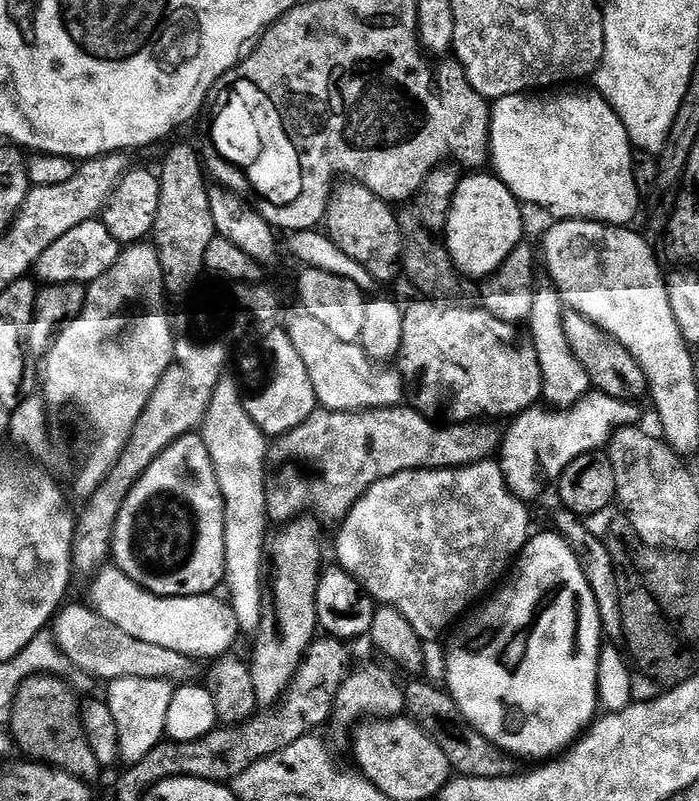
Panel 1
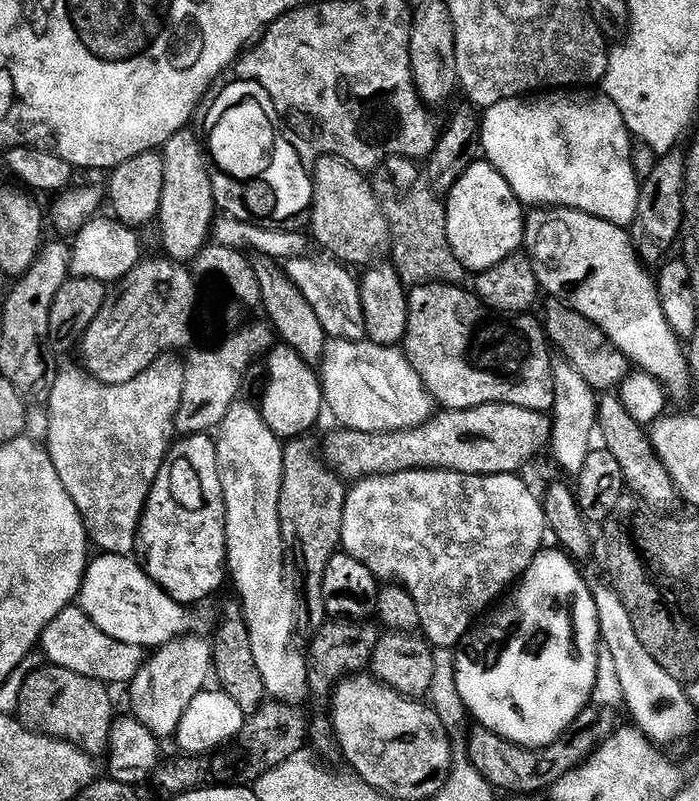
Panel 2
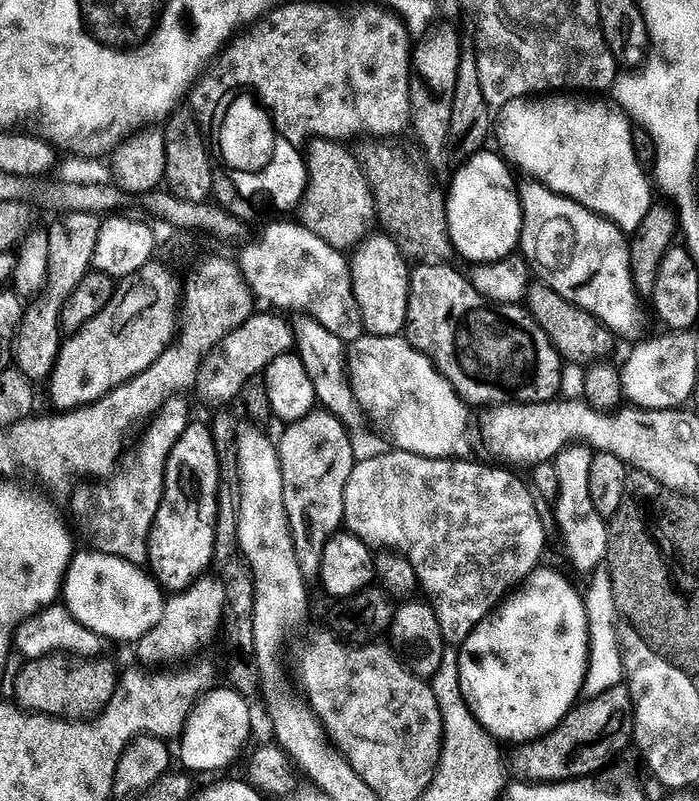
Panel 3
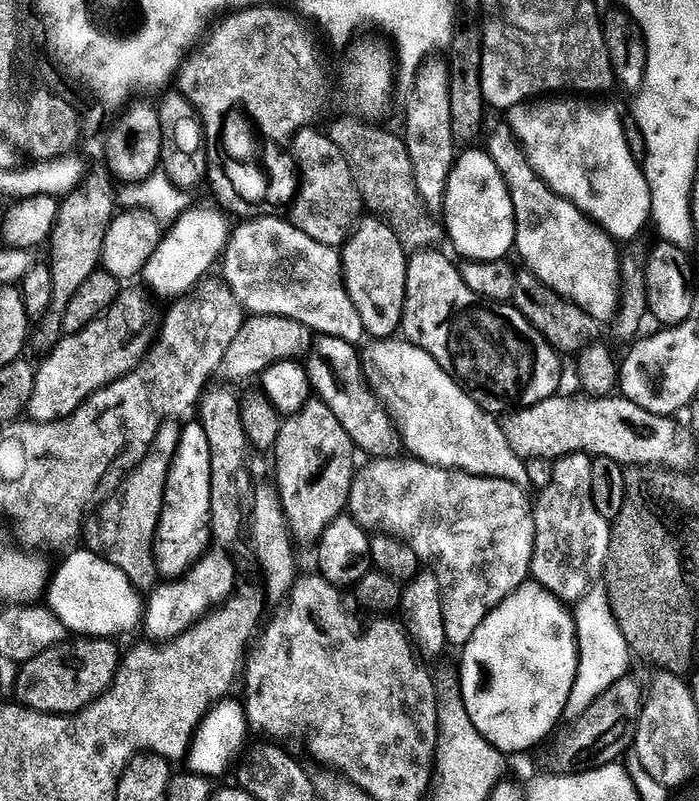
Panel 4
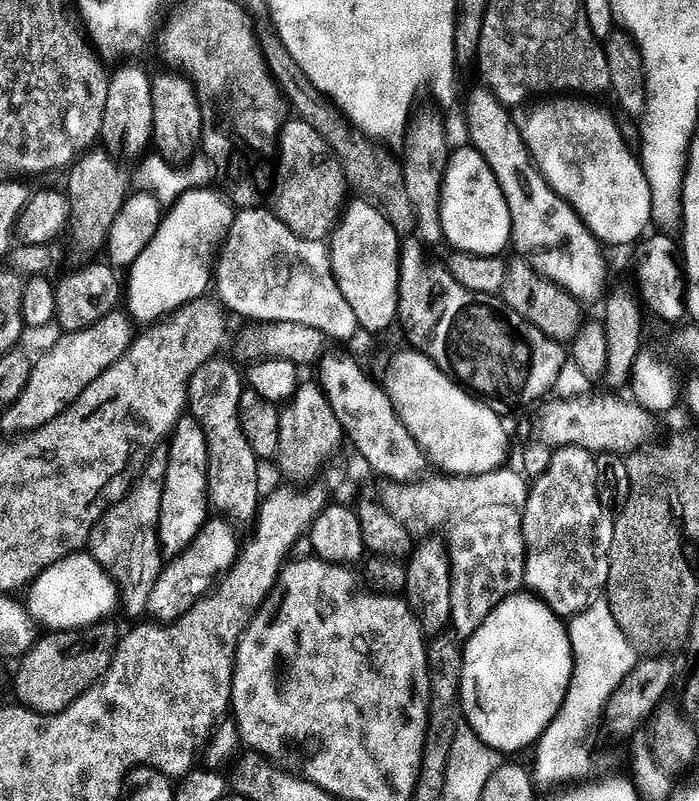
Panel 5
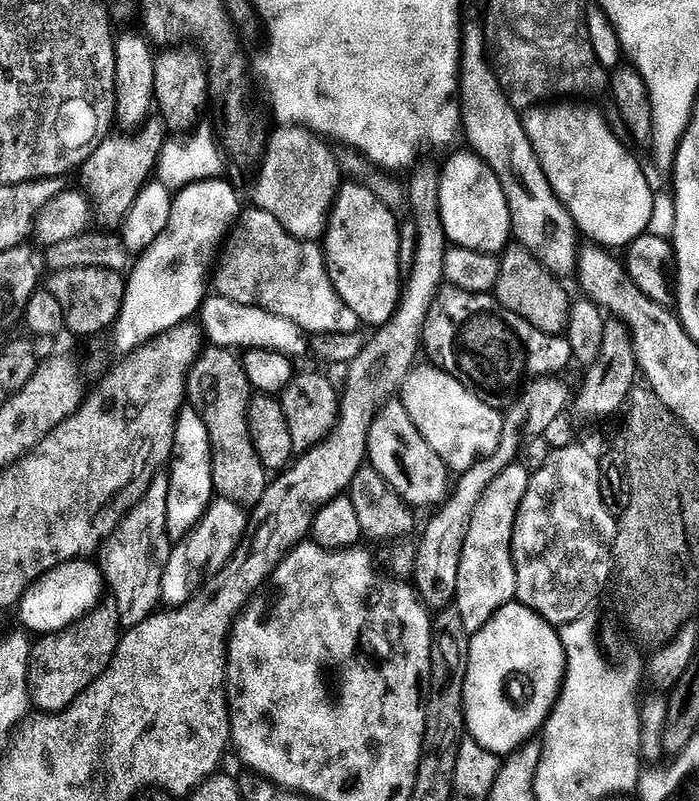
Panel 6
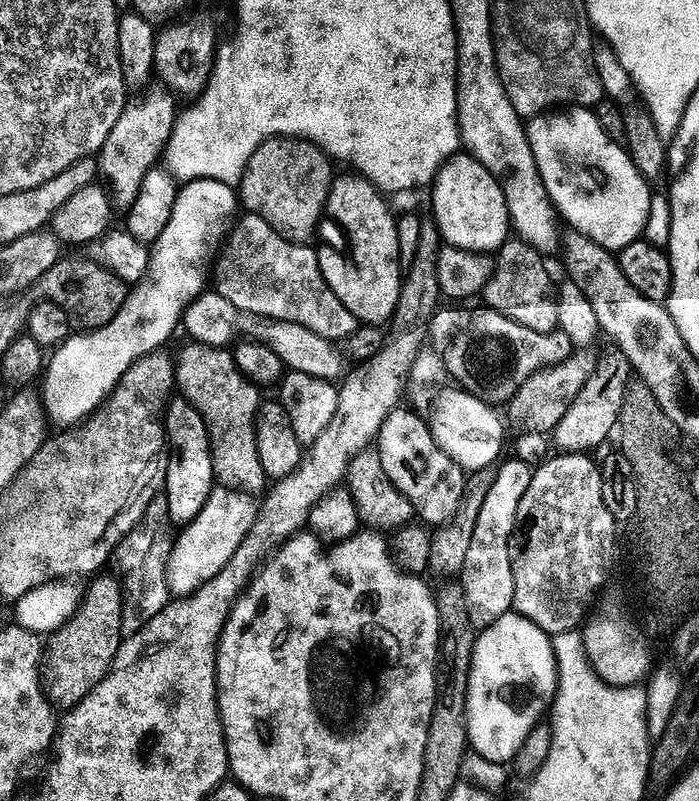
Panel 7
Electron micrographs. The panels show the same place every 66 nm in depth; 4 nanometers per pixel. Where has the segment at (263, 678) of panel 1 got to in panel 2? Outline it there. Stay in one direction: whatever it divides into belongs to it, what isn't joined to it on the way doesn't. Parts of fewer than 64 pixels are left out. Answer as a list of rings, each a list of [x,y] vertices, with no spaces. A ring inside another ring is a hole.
[[[294,438],[285,445],[284,474],[278,510],[280,520],[292,522],[298,528],[298,534],[304,542],[304,554],[308,558],[318,560],[320,556],[330,557],[337,551],[347,487],[336,474],[328,478],[329,467],[322,460],[320,462],[310,456],[310,452],[315,448],[317,451],[317,444],[315,446],[314,443],[305,440]],[[296,469],[300,470],[300,476],[294,478],[292,474],[295,474]]]

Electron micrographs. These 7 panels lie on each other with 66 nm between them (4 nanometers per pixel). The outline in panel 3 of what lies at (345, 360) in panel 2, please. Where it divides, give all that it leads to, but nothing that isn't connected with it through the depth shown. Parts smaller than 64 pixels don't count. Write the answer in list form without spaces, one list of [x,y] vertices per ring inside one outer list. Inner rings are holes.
[[[362,335],[353,341],[356,355],[356,374],[362,379],[360,406],[363,413],[382,432],[394,437],[393,444],[399,451],[418,454],[432,459],[449,459],[462,442],[469,409],[453,390],[453,386],[437,371],[436,365],[423,352],[417,351],[407,337]]]

